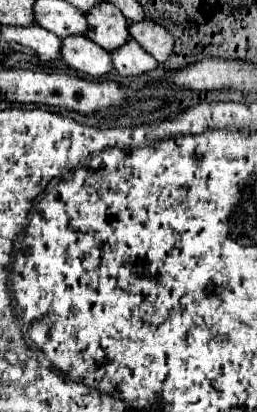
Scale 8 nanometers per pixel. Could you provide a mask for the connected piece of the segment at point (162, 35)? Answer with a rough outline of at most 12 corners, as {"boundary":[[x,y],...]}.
{"boundary":[[155,21],[129,23],[129,35],[157,61],[173,49],[173,35]]}

